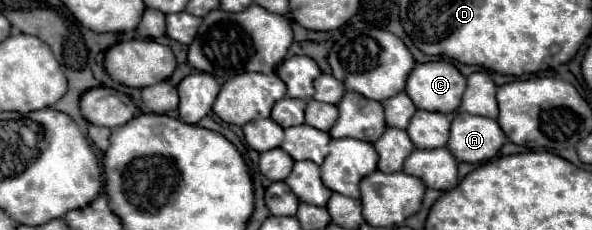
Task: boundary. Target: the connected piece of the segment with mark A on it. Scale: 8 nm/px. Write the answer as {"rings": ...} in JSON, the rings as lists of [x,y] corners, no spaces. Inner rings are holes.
{"rings":[[[460,112],[452,120],[448,150],[460,162],[486,162],[498,154],[506,136],[496,120]]]}

